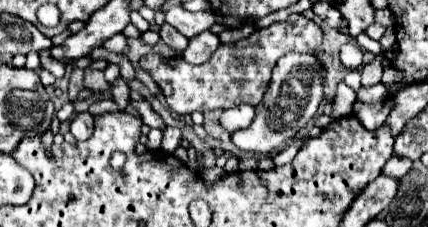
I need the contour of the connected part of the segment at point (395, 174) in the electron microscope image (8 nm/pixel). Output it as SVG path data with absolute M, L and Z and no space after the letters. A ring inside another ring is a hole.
M393 151L392 156L384 165L382 174L385 176L401 179L406 175L412 166L412 161L408 158L398 158L398 155Z

